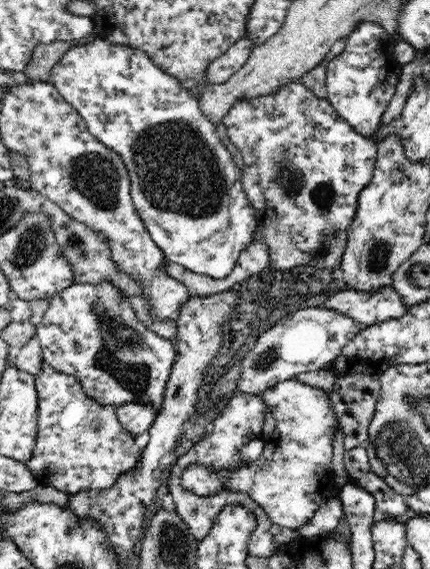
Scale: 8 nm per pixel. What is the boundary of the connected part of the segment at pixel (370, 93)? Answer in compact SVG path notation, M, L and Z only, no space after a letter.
M363 21L340 46L343 46L341 52L329 59L322 70L326 75L325 99L359 135L371 138L379 129L381 117L395 95L402 69L395 57L394 38L381 25Z

